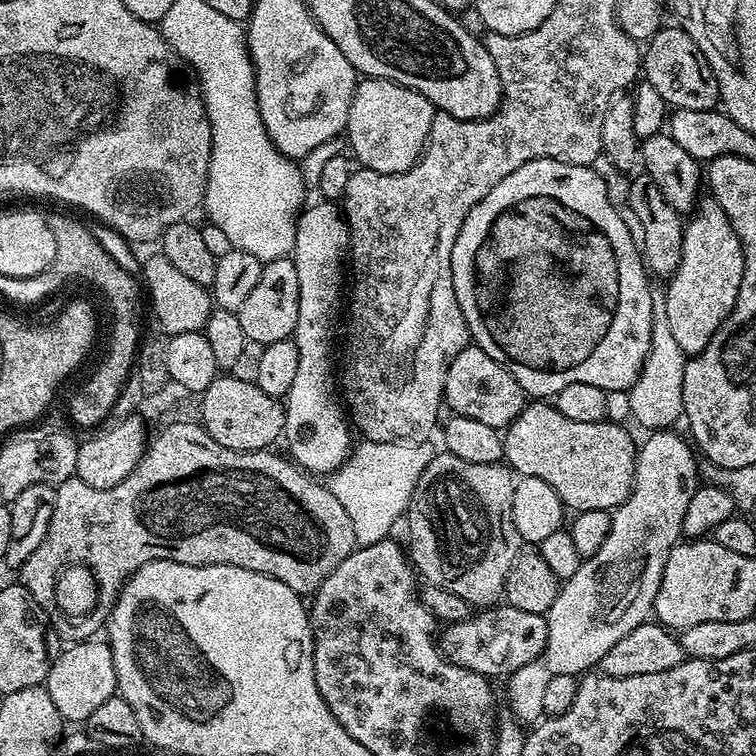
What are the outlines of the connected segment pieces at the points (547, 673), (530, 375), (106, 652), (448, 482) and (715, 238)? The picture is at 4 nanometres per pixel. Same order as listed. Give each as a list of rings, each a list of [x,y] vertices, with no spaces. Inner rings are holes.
[[[652,430],[636,449],[636,469],[630,493],[612,512],[610,534],[606,534],[606,542],[602,542],[602,550],[593,556],[581,559],[574,578],[563,581],[560,592],[554,598],[554,606],[546,613],[548,634],[544,653],[534,662],[526,662],[522,670],[514,670],[507,677],[508,708],[521,725],[532,726],[544,716],[542,701],[550,678],[558,678],[558,674],[570,674],[577,678],[591,673],[594,666],[599,665],[606,653],[614,647],[614,642],[626,638],[630,630],[645,623],[653,615],[656,607],[658,586],[662,582],[662,570],[666,570],[666,558],[670,558],[670,550],[681,539],[684,527],[686,506],[690,506],[690,498],[694,498],[698,487],[696,481],[697,453],[687,439],[684,440],[676,430]]]
[[[538,158],[526,162],[526,166],[518,166],[514,174],[506,174],[498,186],[482,198],[466,214],[466,222],[462,222],[462,230],[458,230],[458,238],[452,251],[452,277],[454,278],[454,294],[458,298],[458,306],[462,306],[462,314],[466,318],[466,326],[471,343],[481,348],[494,362],[503,366],[510,375],[522,385],[525,393],[532,398],[552,398],[565,386],[573,382],[587,382],[590,386],[598,386],[603,392],[627,393],[643,370],[647,351],[650,350],[652,328],[652,288],[649,273],[646,271],[642,252],[635,248],[626,230],[622,218],[618,218],[618,210],[610,206],[610,198],[606,194],[606,182],[596,173],[595,167],[587,164],[571,164],[550,158]]]
[[[80,640],[72,644],[64,653],[53,659],[46,687],[54,706],[58,706],[61,721],[83,725],[106,702],[106,698],[117,695],[114,658],[107,643],[100,640]]]
[[[447,450],[436,454],[414,486],[406,511],[406,548],[413,569],[427,583],[458,594],[473,609],[499,605],[510,566],[522,551],[512,513],[516,482],[507,463],[466,462]]]
[[[701,199],[687,217],[682,258],[678,262],[678,270],[667,281],[664,293],[671,333],[687,357],[706,350],[706,342],[714,338],[718,326],[722,326],[730,310],[734,310],[743,277],[744,248],[734,226],[730,226],[730,218],[726,218],[716,200]]]

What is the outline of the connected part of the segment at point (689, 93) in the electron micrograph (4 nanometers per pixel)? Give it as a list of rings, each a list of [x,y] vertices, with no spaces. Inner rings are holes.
[[[679,26],[659,28],[647,41],[642,52],[642,76],[673,109],[713,110],[720,104],[718,82],[712,73],[707,51]]]

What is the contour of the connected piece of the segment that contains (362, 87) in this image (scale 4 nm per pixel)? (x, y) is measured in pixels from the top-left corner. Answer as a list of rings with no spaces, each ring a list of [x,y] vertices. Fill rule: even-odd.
[[[361,79],[352,95],[346,129],[346,137],[348,136],[349,142],[352,143],[351,155],[355,163],[370,170],[378,170],[378,174],[409,172],[416,165],[416,161],[420,159],[420,153],[424,150],[432,129],[433,115],[432,104],[421,92],[396,84],[393,80]]]

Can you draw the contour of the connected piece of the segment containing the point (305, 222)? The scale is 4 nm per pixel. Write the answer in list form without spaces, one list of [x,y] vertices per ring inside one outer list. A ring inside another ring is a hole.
[[[319,202],[320,204],[309,203],[307,207],[301,211],[300,219],[296,221],[296,237],[294,238],[294,250],[292,251],[290,259],[294,262],[294,266],[298,270],[298,322],[296,323],[296,331],[294,333],[294,339],[298,346],[298,371],[296,377],[294,377],[294,383],[291,384],[290,390],[286,399],[283,401],[284,405],[284,435],[282,437],[283,443],[288,443],[288,449],[286,449],[287,455],[291,457],[293,461],[299,467],[303,468],[305,472],[309,474],[331,474],[340,468],[344,464],[344,460],[347,459],[350,453],[350,449],[353,447],[354,439],[352,440],[353,433],[350,431],[350,421],[346,415],[346,409],[342,403],[341,397],[338,395],[338,376],[334,371],[332,372],[332,327],[336,324],[336,311],[341,311],[342,300],[340,304],[340,275],[345,275],[346,268],[340,265],[340,259],[347,257],[350,252],[350,241],[348,238],[348,222],[344,219],[344,213],[341,205],[336,202]]]

